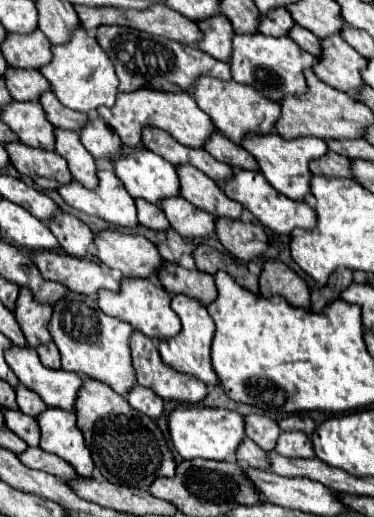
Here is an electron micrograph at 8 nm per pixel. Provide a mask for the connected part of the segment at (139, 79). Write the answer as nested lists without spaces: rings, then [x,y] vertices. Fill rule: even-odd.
[[[99,26],[95,34],[99,46],[111,58],[117,78],[119,92],[135,92],[139,88],[151,88],[161,92],[193,92],[199,76],[213,76],[219,80],[231,80],[231,68],[227,62],[215,60],[199,48],[191,48],[163,36],[123,28],[123,26]]]

